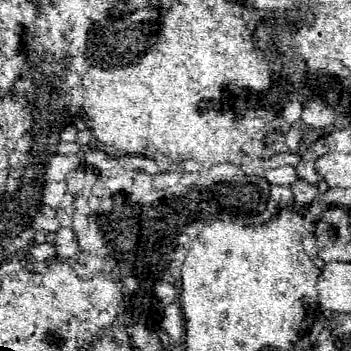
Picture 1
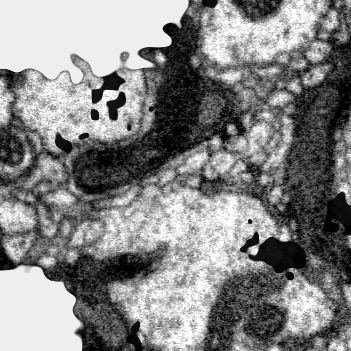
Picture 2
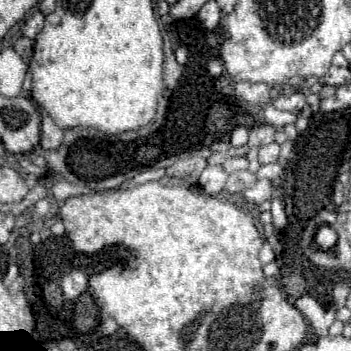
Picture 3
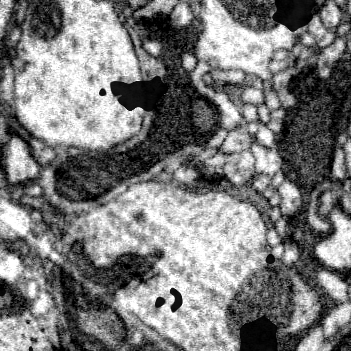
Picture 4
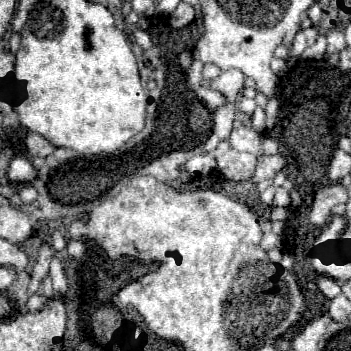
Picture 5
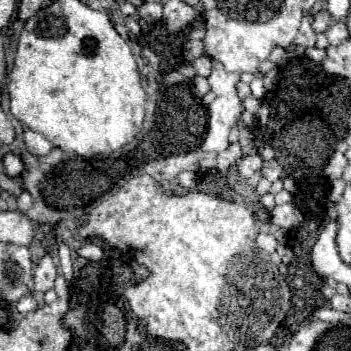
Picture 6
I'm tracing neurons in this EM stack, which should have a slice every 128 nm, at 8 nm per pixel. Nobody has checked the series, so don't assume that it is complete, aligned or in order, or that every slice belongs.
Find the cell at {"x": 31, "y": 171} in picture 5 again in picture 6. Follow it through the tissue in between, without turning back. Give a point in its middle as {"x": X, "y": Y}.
{"x": 15, "y": 166}

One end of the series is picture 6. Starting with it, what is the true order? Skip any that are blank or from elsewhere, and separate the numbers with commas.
6, 5, 4, 3, 2, 1

